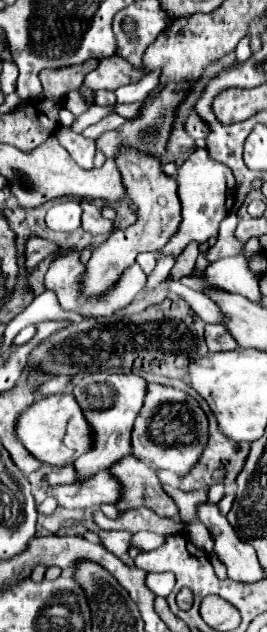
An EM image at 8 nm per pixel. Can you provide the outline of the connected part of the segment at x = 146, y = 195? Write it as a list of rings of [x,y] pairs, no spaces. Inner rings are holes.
[[[120,146],[116,152],[116,164],[120,168],[128,196],[138,206],[138,220],[126,230],[112,232],[106,242],[94,248],[82,280],[84,296],[106,292],[120,278],[122,270],[134,264],[134,258],[140,252],[160,252],[180,224],[180,200],[176,196],[176,182],[174,178],[162,174],[160,160],[156,156],[136,148],[132,150],[130,146]]]

